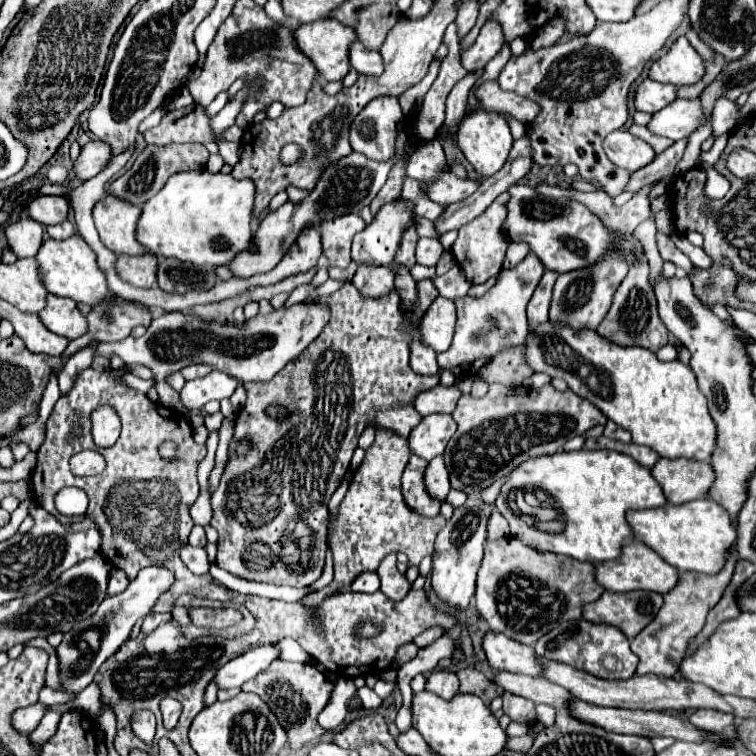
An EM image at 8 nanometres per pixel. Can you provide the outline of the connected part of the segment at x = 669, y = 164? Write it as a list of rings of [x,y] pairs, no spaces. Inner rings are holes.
[[[688,139],[676,141],[664,153],[656,155],[656,159],[650,165],[646,165],[646,167],[630,173],[630,181],[626,185],[626,191],[632,191],[634,193],[634,191],[638,191],[640,187],[644,187],[648,183],[656,183],[656,181],[674,177],[674,169],[678,165],[678,161],[682,159],[686,145],[688,145]]]

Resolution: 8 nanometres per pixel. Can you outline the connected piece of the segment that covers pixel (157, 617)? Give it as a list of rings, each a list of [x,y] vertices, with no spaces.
[[[150,613],[146,619],[144,619],[144,623],[142,623],[142,633],[150,633],[150,631],[154,631],[160,623],[166,623],[166,621],[170,621],[172,619],[172,615],[170,613]]]

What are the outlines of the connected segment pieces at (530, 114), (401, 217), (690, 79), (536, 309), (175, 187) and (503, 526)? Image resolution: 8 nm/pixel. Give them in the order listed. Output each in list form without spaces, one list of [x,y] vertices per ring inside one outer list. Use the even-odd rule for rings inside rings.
[[[484,81],[474,89],[474,95],[484,111],[510,115],[522,123],[530,123],[538,115],[538,105],[534,105],[534,101],[510,91],[502,91],[496,81]]]
[[[398,199],[380,207],[372,223],[352,241],[352,259],[356,263],[390,265],[406,229],[414,217],[414,203]]]
[[[678,37],[666,55],[652,63],[648,77],[672,85],[692,85],[704,75],[704,61],[686,37]]]
[[[544,271],[530,303],[528,303],[528,321],[530,325],[538,325],[542,321],[548,319],[548,307],[550,307],[550,293],[552,293],[552,287],[554,287],[554,281],[556,281],[556,273],[554,271]]]
[[[206,169],[198,171],[180,171],[166,181],[166,185],[142,207],[142,215],[136,225],[138,243],[154,253],[164,257],[176,257],[194,265],[226,265],[236,253],[250,247],[252,239],[252,203],[254,203],[254,183],[250,179],[234,179],[224,173],[210,173]]]
[[[494,509],[487,523],[487,541],[500,539],[500,537],[506,537],[506,535],[510,535],[508,521],[498,513],[498,509]]]

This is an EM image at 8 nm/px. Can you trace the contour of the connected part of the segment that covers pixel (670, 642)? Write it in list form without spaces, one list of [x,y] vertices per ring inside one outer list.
[[[732,547],[726,555],[724,567],[718,573],[714,573],[714,575],[686,573],[686,571],[680,573],[676,587],[664,595],[664,605],[660,607],[654,621],[650,625],[646,625],[632,641],[632,651],[640,655],[636,673],[640,673],[640,675],[654,673],[654,675],[662,675],[662,677],[676,675],[678,661],[684,657],[690,639],[694,639],[702,631],[706,613],[718,603],[724,589],[728,587],[736,561],[738,561],[738,553],[736,553],[736,547]]]

